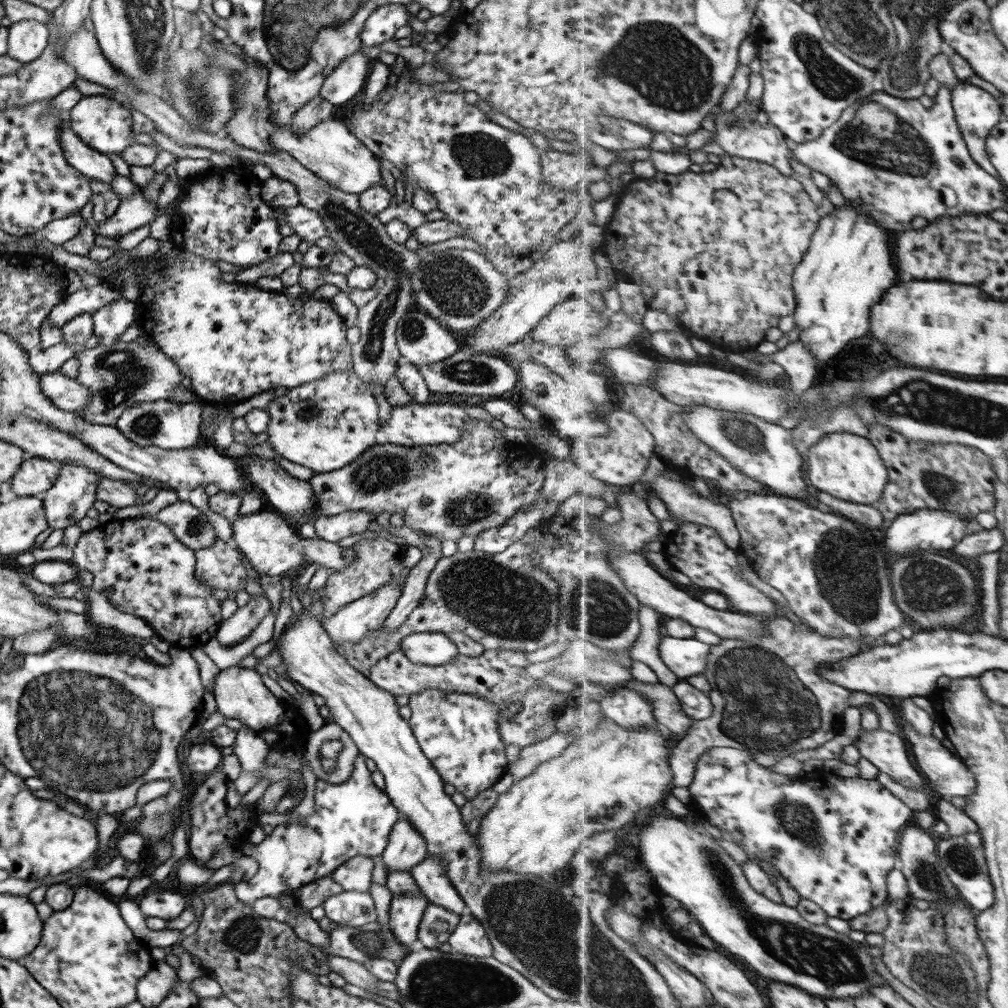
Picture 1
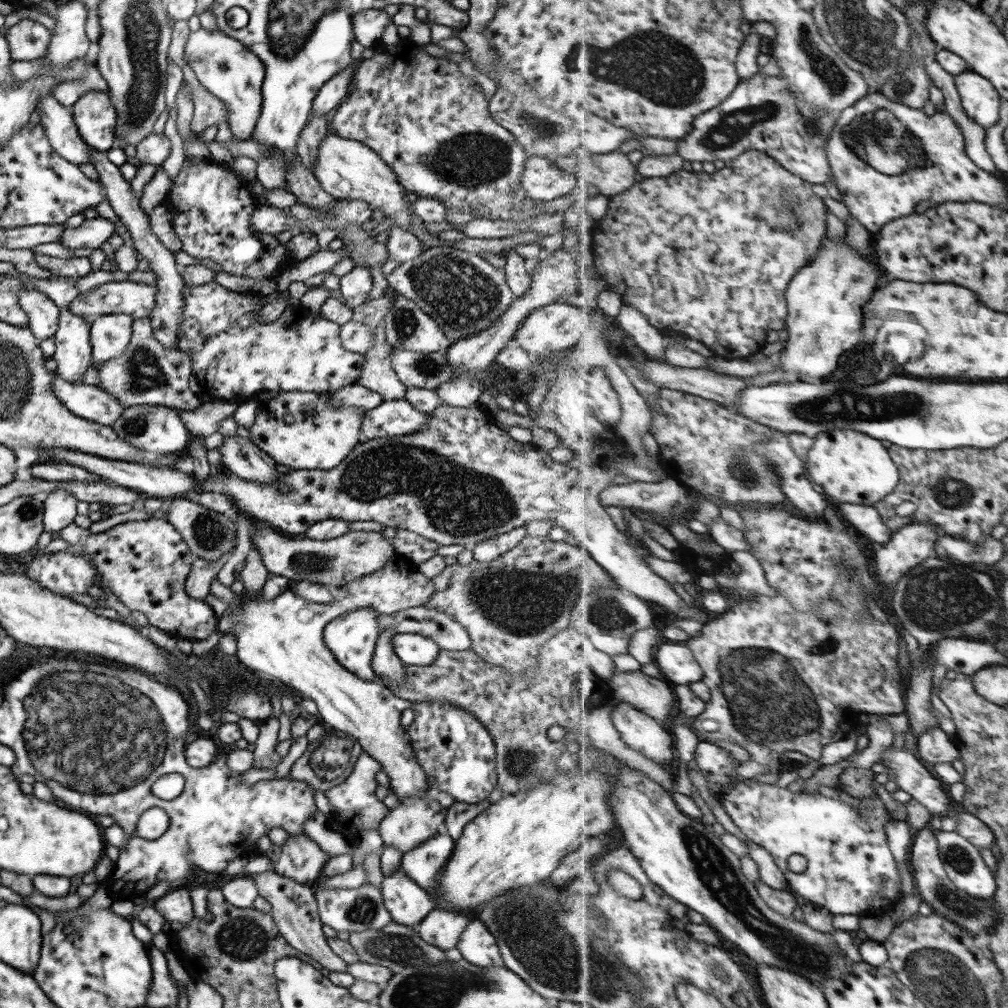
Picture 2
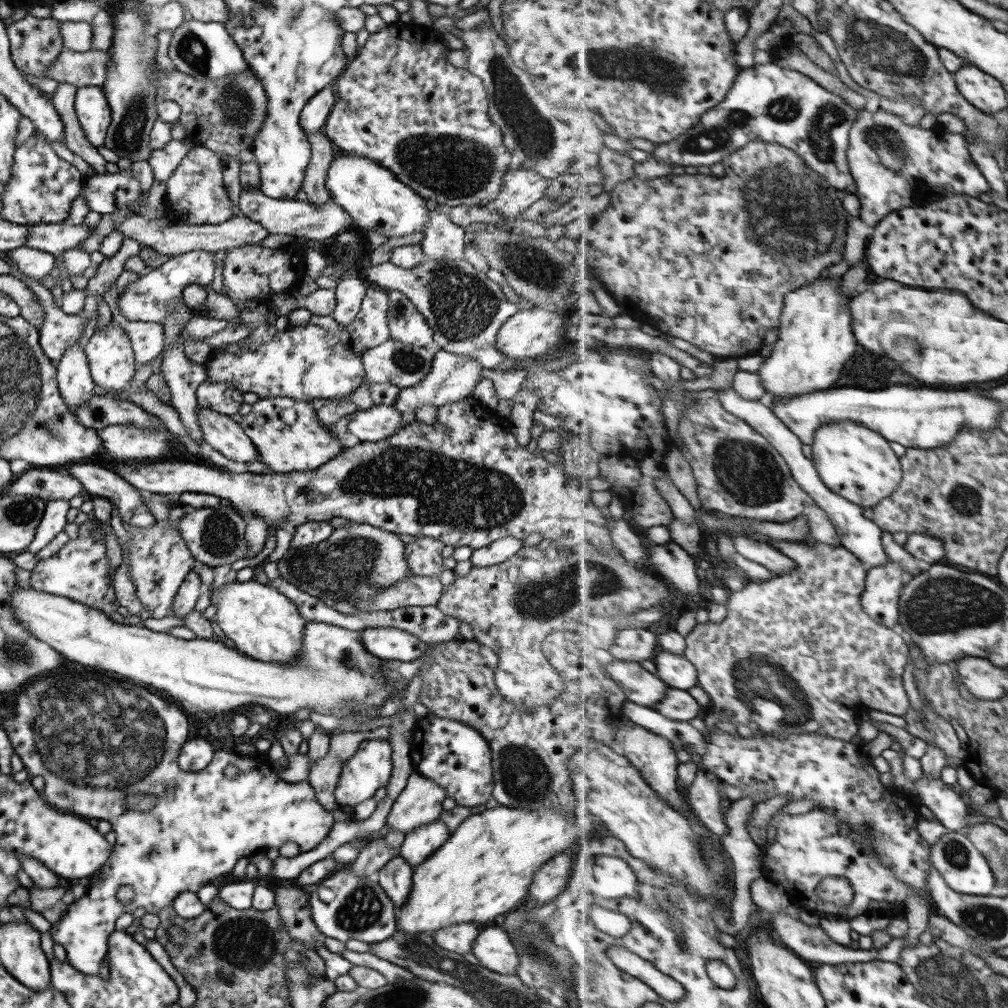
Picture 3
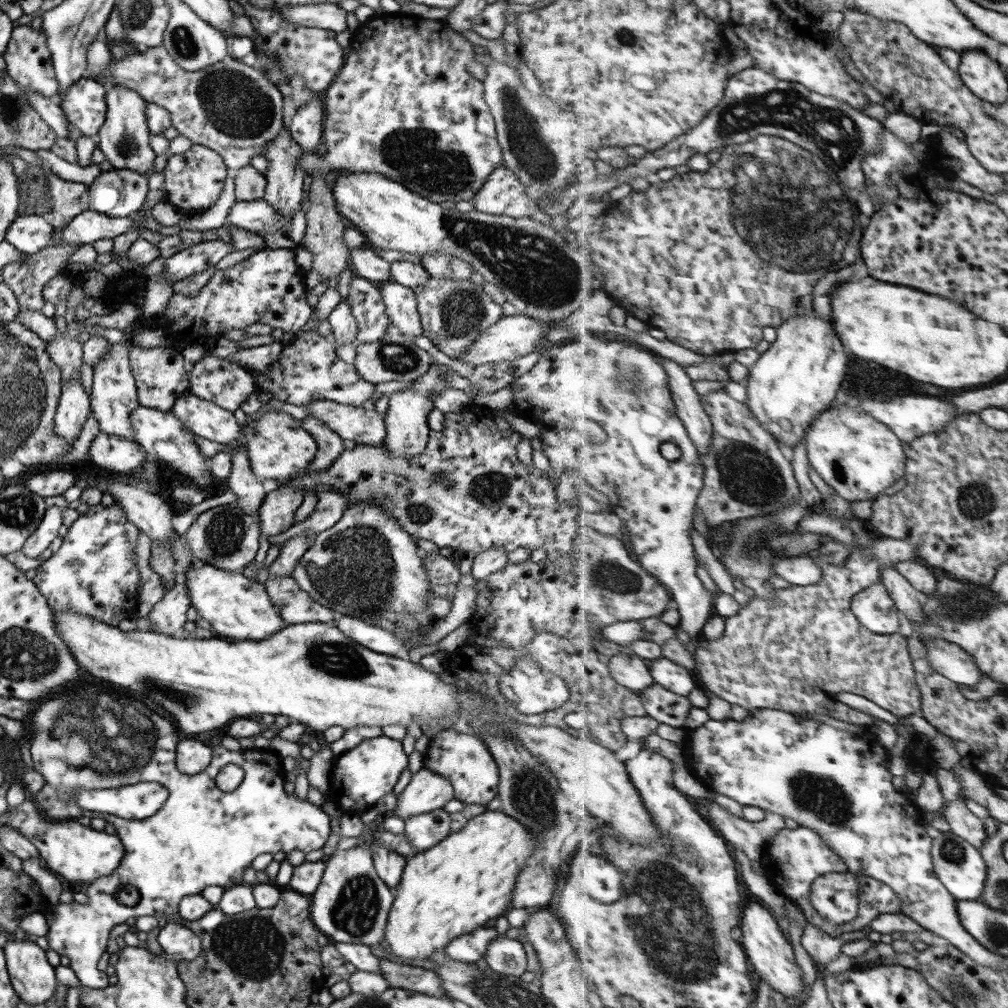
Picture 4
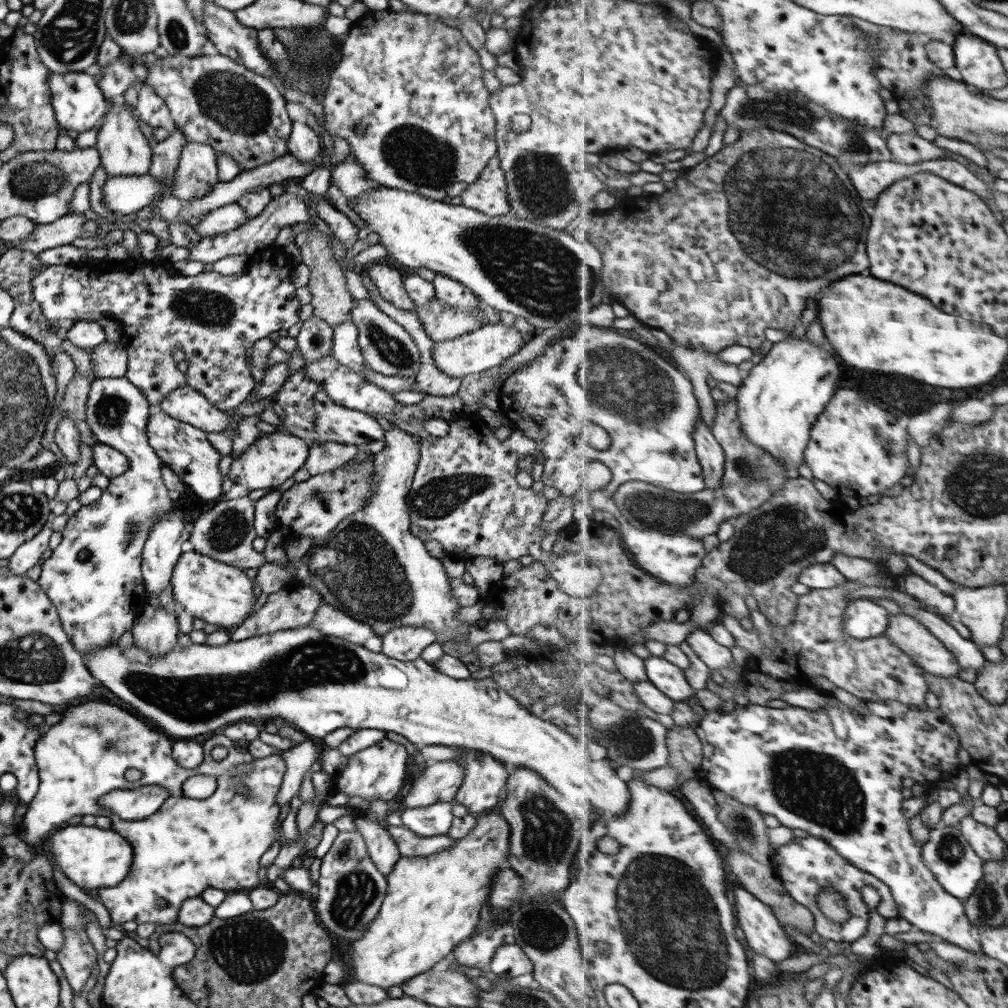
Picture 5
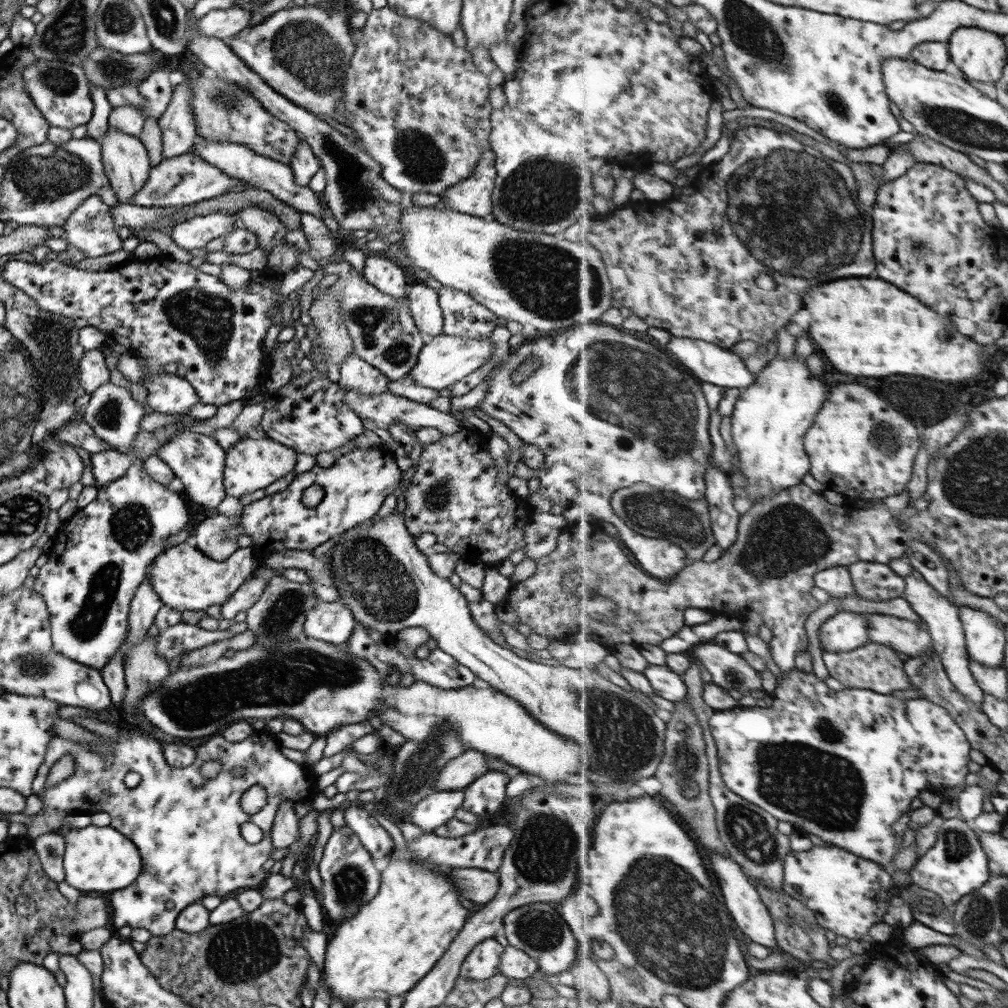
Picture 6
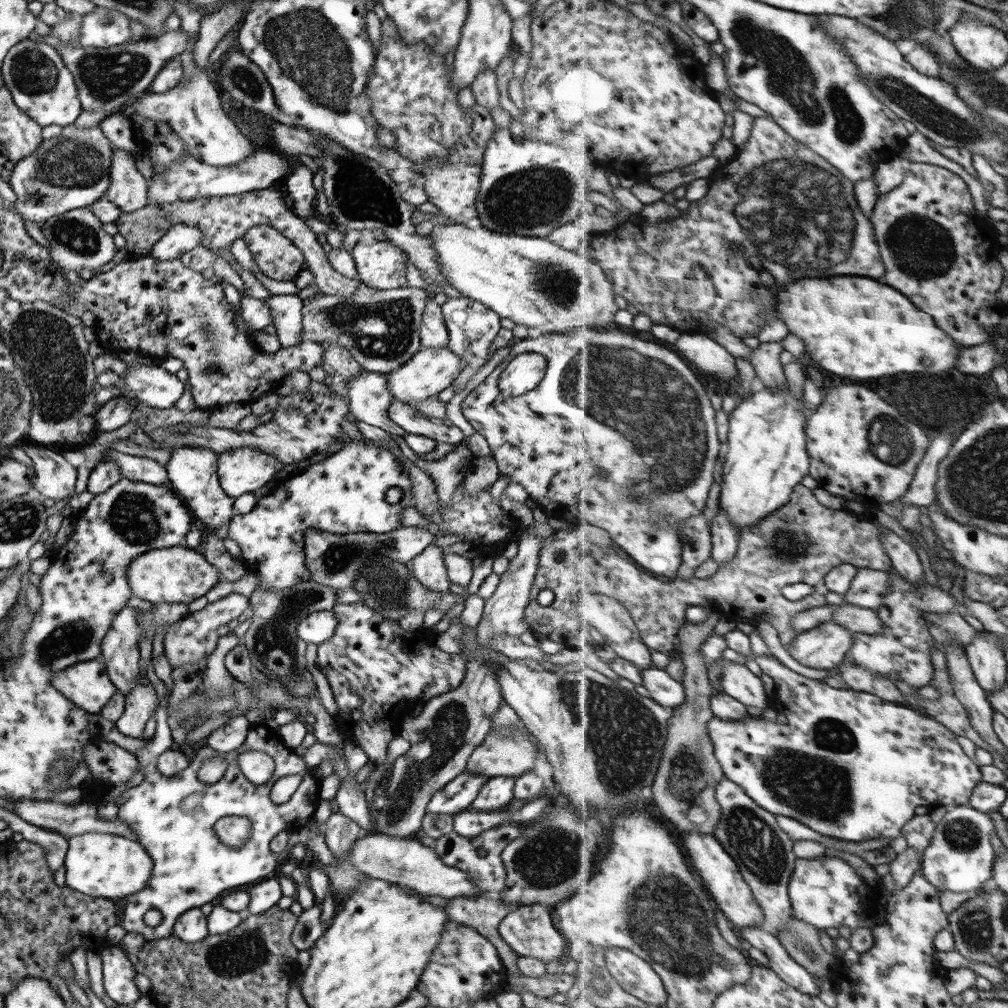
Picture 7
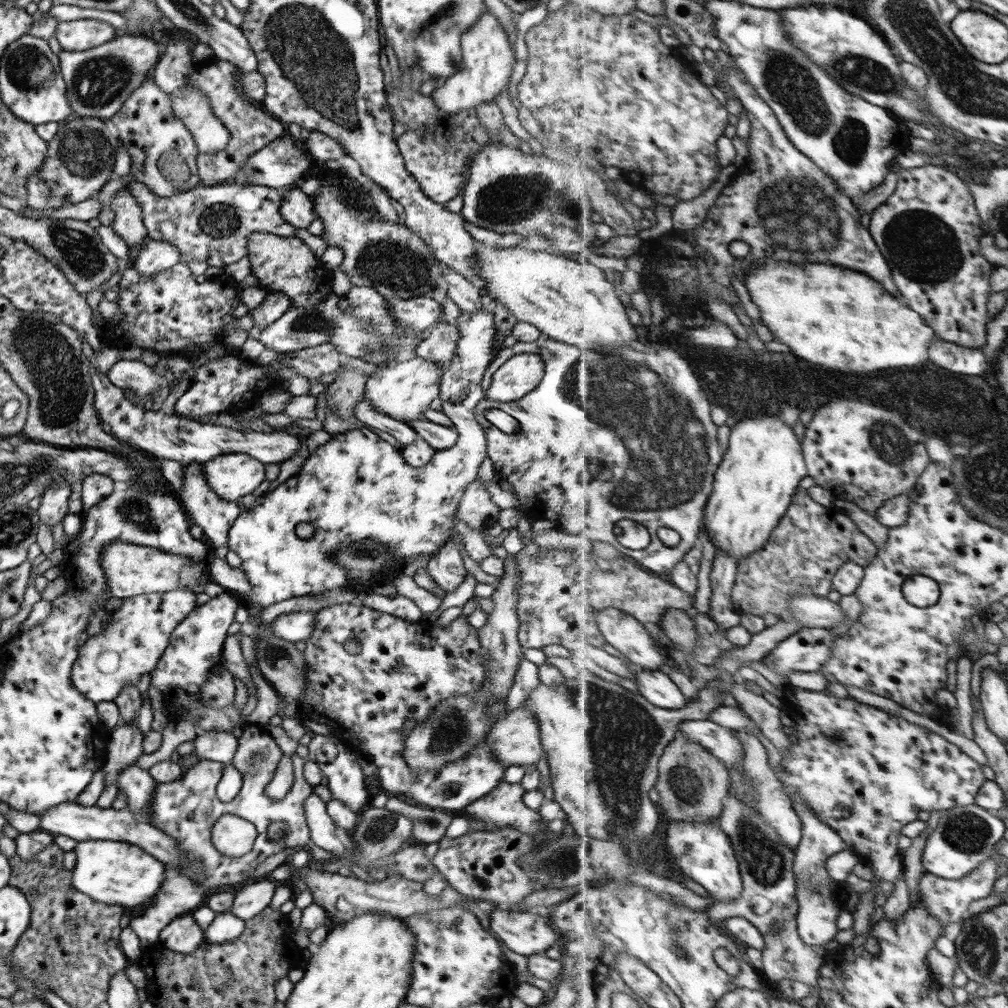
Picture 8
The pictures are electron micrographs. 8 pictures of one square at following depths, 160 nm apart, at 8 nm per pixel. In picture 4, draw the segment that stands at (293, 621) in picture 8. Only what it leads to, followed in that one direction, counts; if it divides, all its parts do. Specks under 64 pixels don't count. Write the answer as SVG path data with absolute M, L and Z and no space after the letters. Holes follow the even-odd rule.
M336 615L334 624L347 638L364 646L367 650L386 654L393 658L408 659L407 652L411 649L392 632L387 632L376 625L363 620L359 615Z

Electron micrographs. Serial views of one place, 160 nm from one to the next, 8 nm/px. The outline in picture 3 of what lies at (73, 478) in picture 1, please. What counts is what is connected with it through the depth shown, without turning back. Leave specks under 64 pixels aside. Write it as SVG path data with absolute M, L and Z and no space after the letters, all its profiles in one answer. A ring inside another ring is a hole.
M46 501L44 513L41 515L40 521L36 526L31 542L27 545L27 551L36 554L38 550L49 544L63 530L63 526L67 524L65 514L67 514L69 507L68 501Z

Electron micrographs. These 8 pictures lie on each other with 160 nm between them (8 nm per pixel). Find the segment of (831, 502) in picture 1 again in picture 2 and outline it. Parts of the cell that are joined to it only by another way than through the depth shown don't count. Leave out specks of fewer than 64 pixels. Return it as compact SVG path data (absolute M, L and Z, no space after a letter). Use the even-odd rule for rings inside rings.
M840 503L837 504L837 510L841 511L846 524L867 536L876 545L887 544L892 539L893 530L883 522L883 517L875 506Z

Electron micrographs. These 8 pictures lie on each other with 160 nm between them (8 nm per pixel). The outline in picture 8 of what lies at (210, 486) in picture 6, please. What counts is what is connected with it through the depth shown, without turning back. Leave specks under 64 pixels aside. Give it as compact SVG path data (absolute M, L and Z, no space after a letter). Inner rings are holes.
M189 463L182 466L184 479L180 488L179 502L187 514L189 520L202 528L203 534L211 542L211 551L221 548L227 542L227 533L232 522L240 513L236 502L225 502L221 500L207 485L202 473L203 464Z

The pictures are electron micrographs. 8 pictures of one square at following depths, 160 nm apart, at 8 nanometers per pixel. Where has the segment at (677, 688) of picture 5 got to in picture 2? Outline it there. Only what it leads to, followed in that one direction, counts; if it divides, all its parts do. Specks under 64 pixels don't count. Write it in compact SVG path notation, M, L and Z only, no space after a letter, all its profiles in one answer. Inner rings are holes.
M687 641L667 642L654 650L654 663L663 679L677 685L691 685L703 681L703 666L695 659Z

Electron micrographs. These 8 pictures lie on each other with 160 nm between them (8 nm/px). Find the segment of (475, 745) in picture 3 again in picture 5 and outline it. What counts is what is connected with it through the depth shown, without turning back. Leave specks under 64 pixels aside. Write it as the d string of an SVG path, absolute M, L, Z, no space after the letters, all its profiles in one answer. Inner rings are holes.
M456 749L464 753L463 757L452 758L460 764L464 777L454 801L465 807L469 814L487 814L500 802L497 794L506 786L509 773L507 767L487 753L473 749Z

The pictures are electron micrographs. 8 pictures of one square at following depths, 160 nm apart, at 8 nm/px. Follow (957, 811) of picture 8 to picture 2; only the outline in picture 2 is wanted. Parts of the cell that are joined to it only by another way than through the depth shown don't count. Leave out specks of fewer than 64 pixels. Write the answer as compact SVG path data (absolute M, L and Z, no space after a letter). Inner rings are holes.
M957 831L937 833L939 852L949 878L955 886L972 897L990 899L995 897L998 881L995 873L989 870L978 847Z

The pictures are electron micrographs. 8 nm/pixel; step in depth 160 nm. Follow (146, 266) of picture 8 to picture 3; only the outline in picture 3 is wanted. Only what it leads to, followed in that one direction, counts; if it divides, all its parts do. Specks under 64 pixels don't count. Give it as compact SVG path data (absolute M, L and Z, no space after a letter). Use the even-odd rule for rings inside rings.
M257 188L241 191L238 208L241 216L267 229L269 235L284 234L315 241L353 228L349 215L331 200L323 202L323 205L311 205L295 199L278 200L264 196Z

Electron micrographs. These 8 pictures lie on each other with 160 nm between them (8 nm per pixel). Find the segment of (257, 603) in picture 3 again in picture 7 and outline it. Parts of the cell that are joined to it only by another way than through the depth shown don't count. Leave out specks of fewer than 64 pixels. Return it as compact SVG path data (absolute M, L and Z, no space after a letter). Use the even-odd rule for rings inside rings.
M171 546L164 549L146 550L130 560L126 568L128 590L135 598L150 603L189 604L203 596L213 584L223 580L218 570L208 563L201 553L187 546Z

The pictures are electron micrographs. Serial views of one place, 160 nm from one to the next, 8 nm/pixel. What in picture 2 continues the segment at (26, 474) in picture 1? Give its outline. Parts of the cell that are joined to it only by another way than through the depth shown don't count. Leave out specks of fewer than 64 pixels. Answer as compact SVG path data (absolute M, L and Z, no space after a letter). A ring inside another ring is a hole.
M39 461L29 468L31 477L46 481L91 481L97 482L101 479L83 468L69 466L69 464L53 463L50 461Z

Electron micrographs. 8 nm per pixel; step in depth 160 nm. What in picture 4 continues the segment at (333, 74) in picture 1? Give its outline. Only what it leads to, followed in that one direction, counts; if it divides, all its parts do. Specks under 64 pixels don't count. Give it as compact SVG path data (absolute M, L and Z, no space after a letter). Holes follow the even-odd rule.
M313 94L305 105L297 108L286 121L290 137L307 153L321 147L323 105L321 97Z

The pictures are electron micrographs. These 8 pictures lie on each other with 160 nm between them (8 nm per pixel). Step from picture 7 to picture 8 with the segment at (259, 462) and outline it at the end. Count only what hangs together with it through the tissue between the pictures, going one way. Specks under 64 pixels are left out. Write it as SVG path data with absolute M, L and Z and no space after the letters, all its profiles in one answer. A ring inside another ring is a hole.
M248 454L217 455L203 463L206 485L225 502L235 502L265 480L264 465Z

